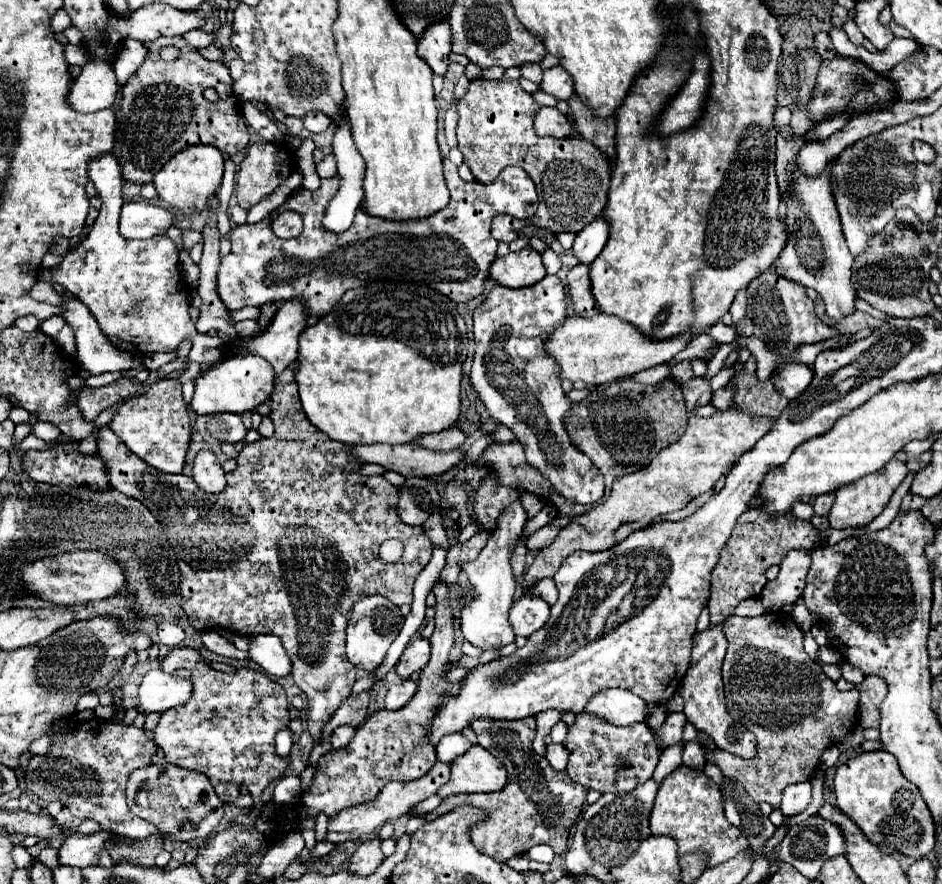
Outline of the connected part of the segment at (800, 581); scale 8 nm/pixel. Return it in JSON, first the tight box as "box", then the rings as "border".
{"box":[760,548,812,612],"border":[[[806,548],[788,552],[788,556],[780,564],[778,578],[766,582],[760,594],[760,600],[768,612],[780,610],[784,604],[794,604],[800,598],[806,586],[806,574],[810,564],[812,560]]]}

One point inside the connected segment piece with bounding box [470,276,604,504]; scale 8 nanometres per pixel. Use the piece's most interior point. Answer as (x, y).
(519, 384)

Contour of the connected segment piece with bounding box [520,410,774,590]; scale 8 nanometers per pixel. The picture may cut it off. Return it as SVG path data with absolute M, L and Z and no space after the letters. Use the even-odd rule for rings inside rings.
M742 410L716 412L708 418L690 416L688 428L678 442L658 452L656 458L640 472L632 472L628 476L622 476L620 480L614 480L608 502L592 506L586 514L576 516L566 528L560 530L556 540L548 548L538 552L534 564L520 578L520 582L524 582L520 586L530 590L542 578L554 576L560 564L572 552L608 550L618 542L626 540L626 536L630 536L632 532L652 524L654 516L676 512L684 508L688 500L694 500L696 496L712 490L716 480L728 472L730 462L748 452L772 428L772 424L774 420L752 418Z

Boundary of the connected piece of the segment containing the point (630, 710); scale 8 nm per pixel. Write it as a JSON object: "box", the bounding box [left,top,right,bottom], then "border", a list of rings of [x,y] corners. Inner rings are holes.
{"box":[586,688,650,726],"border":[[[610,688],[598,692],[588,704],[586,712],[592,712],[600,718],[606,718],[608,722],[616,726],[628,726],[634,722],[648,722],[650,712],[648,704],[640,700],[636,694],[620,688]]]}

